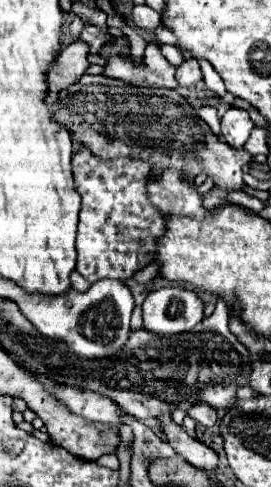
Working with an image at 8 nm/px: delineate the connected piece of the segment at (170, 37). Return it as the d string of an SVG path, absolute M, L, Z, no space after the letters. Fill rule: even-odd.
M160 24L155 31L155 39L159 45L168 44L176 46L179 49L178 41L174 34L172 34L167 28L164 28L162 24Z

